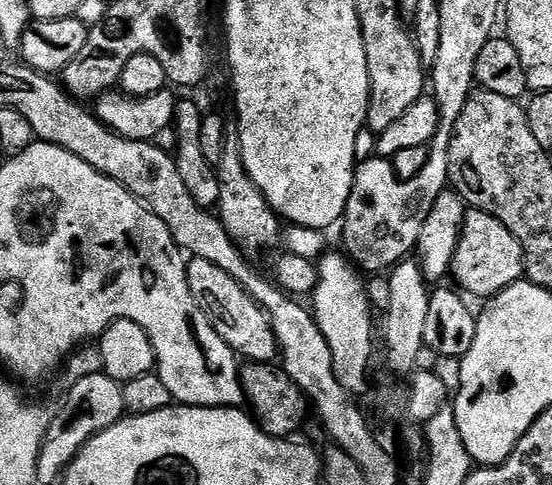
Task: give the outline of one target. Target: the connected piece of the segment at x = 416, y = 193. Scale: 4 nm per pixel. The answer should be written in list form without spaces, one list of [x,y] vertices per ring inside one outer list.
[[[378,154],[372,157],[372,160],[367,160],[364,164],[362,161],[355,169],[353,190],[341,221],[342,247],[356,269],[364,273],[386,273],[418,249],[423,216],[414,212],[415,200],[426,201],[427,192],[436,191],[435,183],[439,176],[434,172],[434,167],[429,166],[414,180],[404,182],[395,172],[394,163],[390,159]]]

